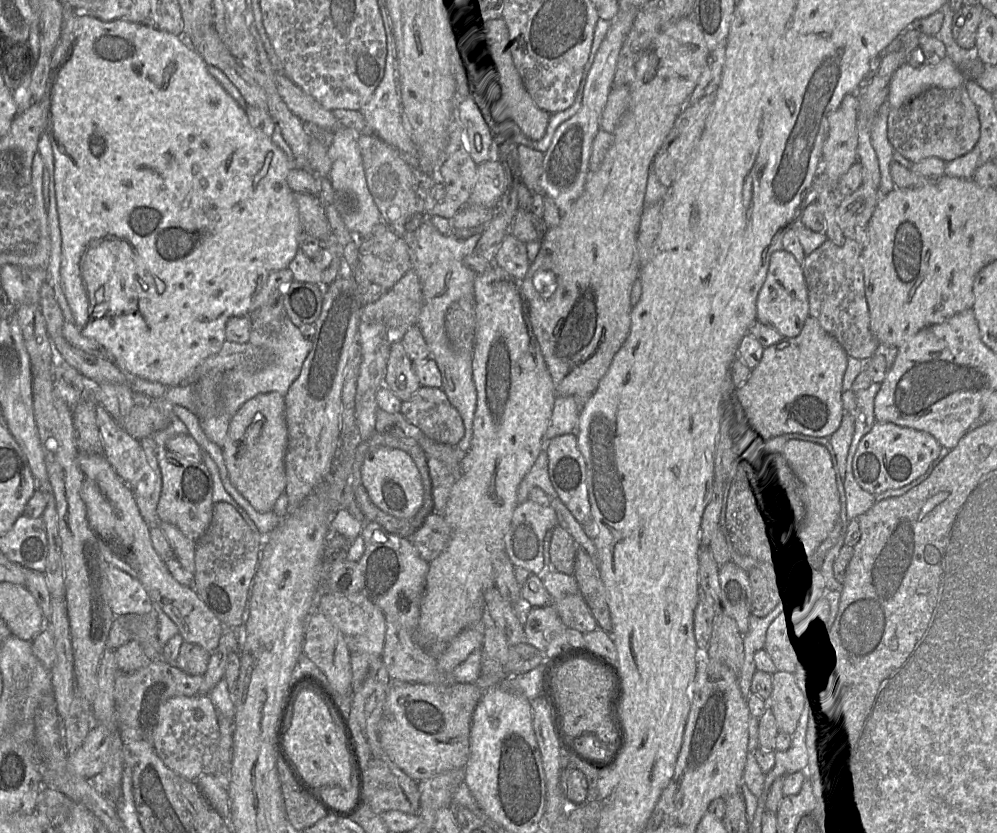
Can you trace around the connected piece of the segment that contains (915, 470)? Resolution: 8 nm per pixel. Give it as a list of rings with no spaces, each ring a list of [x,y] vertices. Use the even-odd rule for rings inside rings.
[[[875,421],[857,446],[852,460],[853,475],[858,485],[873,495],[901,488],[925,473],[941,448],[940,443],[927,432]]]

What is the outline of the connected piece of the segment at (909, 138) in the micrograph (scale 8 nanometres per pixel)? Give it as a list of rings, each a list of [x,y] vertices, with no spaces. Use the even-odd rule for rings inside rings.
[[[965,86],[930,88],[898,108],[890,108],[887,136],[893,149],[912,163],[928,157],[954,160],[976,145],[980,136],[978,111]]]

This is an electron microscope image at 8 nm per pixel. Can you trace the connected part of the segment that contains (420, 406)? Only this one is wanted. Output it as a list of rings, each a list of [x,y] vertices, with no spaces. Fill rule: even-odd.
[[[420,386],[408,400],[402,401],[400,413],[409,423],[416,426],[433,441],[457,446],[464,436],[463,420],[459,412],[449,402],[442,388]]]

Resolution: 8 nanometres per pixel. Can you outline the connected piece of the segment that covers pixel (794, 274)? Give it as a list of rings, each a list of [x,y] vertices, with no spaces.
[[[778,249],[770,256],[767,276],[757,295],[756,321],[772,327],[782,337],[792,338],[800,334],[808,315],[808,289],[802,264],[790,252]]]

